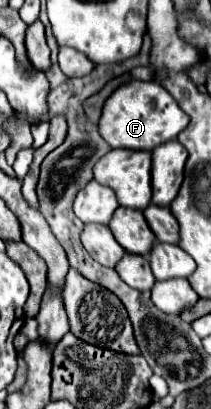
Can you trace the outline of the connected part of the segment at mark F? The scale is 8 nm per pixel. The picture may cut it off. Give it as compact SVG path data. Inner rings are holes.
M130 81L118 87L104 103L100 117L100 135L110 147L152 151L154 147L172 141L188 125L190 117L176 105L174 97L158 81Z

